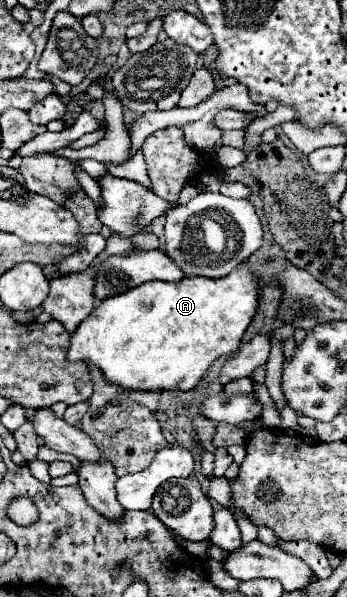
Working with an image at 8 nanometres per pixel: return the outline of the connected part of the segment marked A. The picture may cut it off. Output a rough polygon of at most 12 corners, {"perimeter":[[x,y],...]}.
{"perimeter":[[156,280],[106,298],[68,360],[126,390],[192,390],[238,352],[262,288]]}

